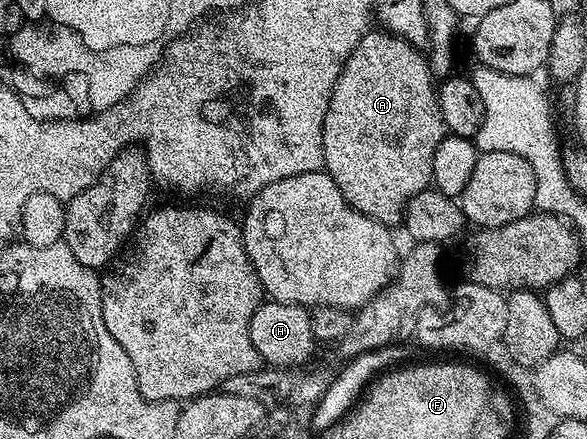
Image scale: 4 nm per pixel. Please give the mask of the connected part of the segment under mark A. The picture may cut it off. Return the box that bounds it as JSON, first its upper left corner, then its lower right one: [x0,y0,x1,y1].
[323,28,445,228]

